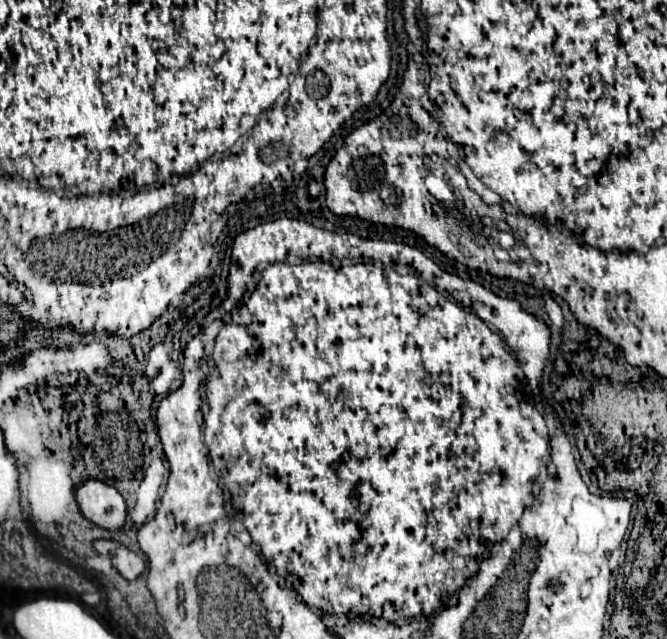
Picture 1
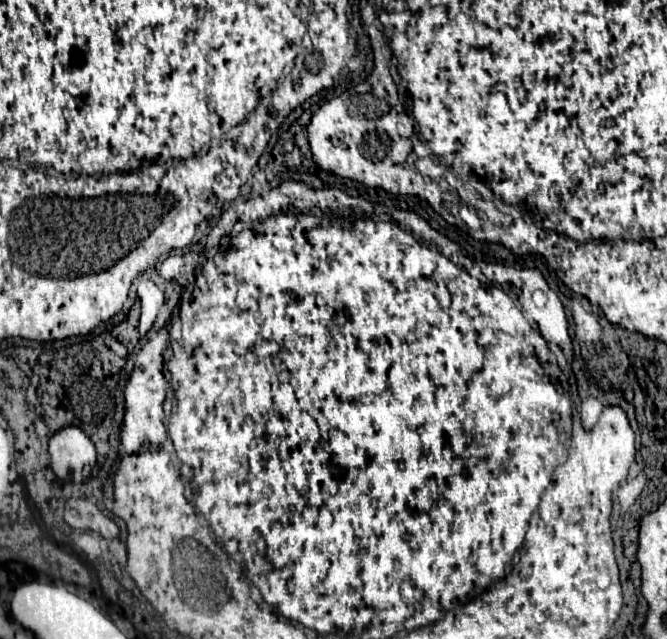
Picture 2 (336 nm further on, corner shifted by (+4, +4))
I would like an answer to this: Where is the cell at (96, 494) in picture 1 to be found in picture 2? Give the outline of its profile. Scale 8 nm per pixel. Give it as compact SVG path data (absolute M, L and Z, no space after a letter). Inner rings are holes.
M64 428L50 438L52 470L64 482L82 484L82 470L86 464L96 462L96 450L90 438L80 428Z

